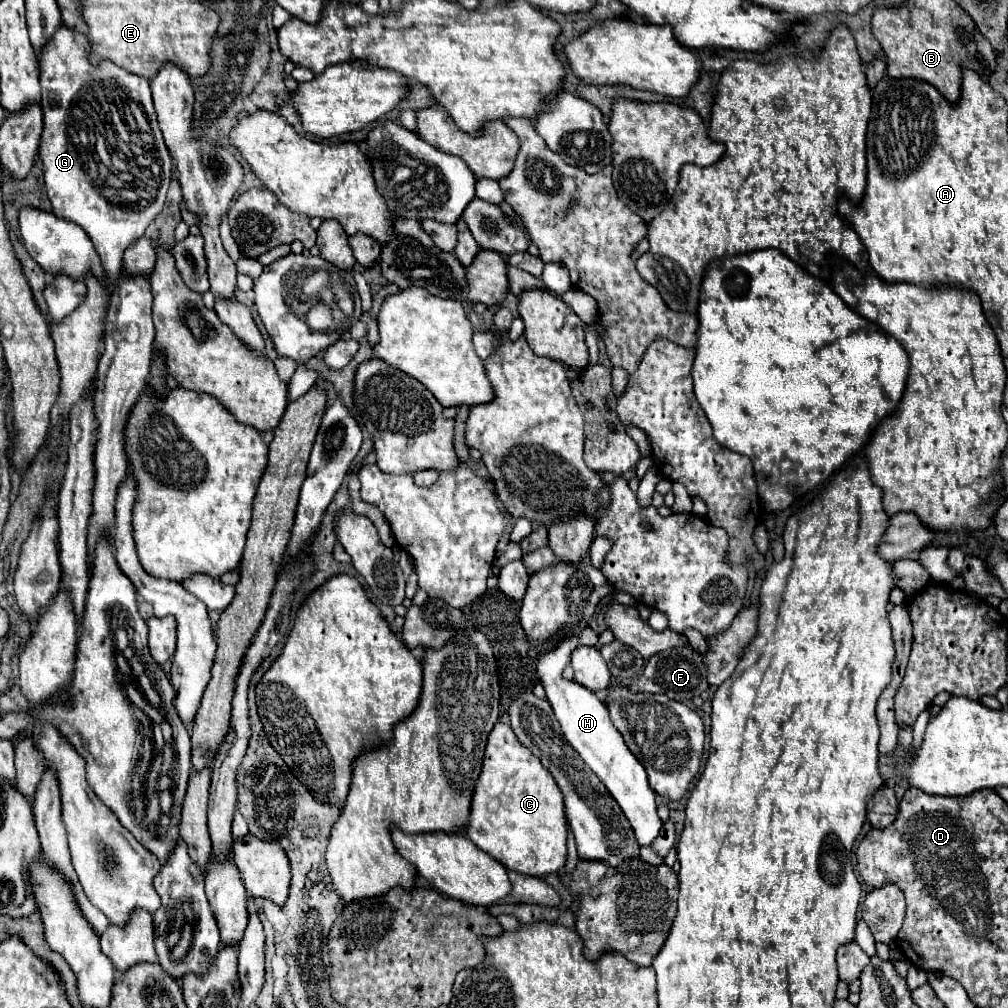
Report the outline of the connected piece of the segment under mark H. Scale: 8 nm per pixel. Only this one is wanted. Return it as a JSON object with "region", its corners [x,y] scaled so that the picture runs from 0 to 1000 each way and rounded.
{"region":[[[579,622],[573,628],[562,630],[558,636],[554,636],[550,644],[532,650],[532,670],[542,686],[542,695],[548,699],[562,735],[569,741],[569,745],[577,751],[577,755],[589,765],[589,769],[593,769],[593,773],[605,785],[609,795],[613,795],[617,807],[621,809],[621,813],[625,814],[631,826],[633,836],[645,838],[657,822],[657,813],[653,811],[651,789],[649,789],[649,783],[643,779],[639,761],[619,739],[619,733],[615,725],[607,719],[599,697],[575,678],[563,676],[558,672],[558,666],[562,664],[562,660],[565,660],[567,646],[577,638],[591,638],[591,636],[593,636],[593,630],[585,622]]]}

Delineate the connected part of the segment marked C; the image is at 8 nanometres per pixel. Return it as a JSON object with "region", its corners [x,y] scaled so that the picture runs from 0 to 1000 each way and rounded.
{"region":[[[492,717],[482,737],[478,765],[470,779],[464,816],[458,828],[494,852],[504,864],[528,870],[554,866],[562,858],[562,809],[558,787],[548,769],[514,737],[508,721]]]}

